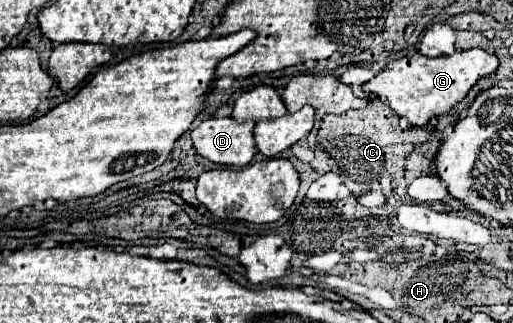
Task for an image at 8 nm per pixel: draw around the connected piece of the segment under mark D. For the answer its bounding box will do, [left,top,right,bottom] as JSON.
[191,116,257,166]

